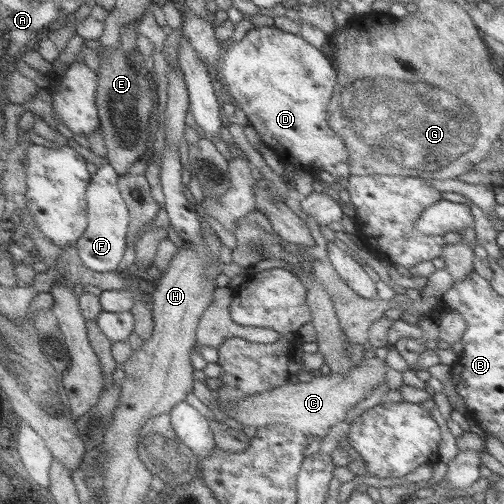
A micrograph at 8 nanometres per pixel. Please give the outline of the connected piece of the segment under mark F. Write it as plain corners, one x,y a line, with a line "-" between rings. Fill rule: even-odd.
103,162
86,186
86,227
83,234
76,240
75,248
81,264
92,272
116,271
123,251
126,248
126,232
128,227
128,210
120,196
116,182
118,177
108,162

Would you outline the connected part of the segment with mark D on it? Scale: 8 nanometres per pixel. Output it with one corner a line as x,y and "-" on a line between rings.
181,10
182,36
192,46
197,58
205,65
213,66
223,78
228,94
244,112
247,124
259,135
260,142
273,150
282,164
291,164
295,170
307,169
314,173
316,168
316,173
323,170
345,181
350,175
348,152
326,121
326,106
336,83
336,71
329,60
318,48
299,38
299,35
285,33
272,25
249,29
241,40
231,42
225,50
221,50
220,41
213,35
213,28
213,24
193,12

